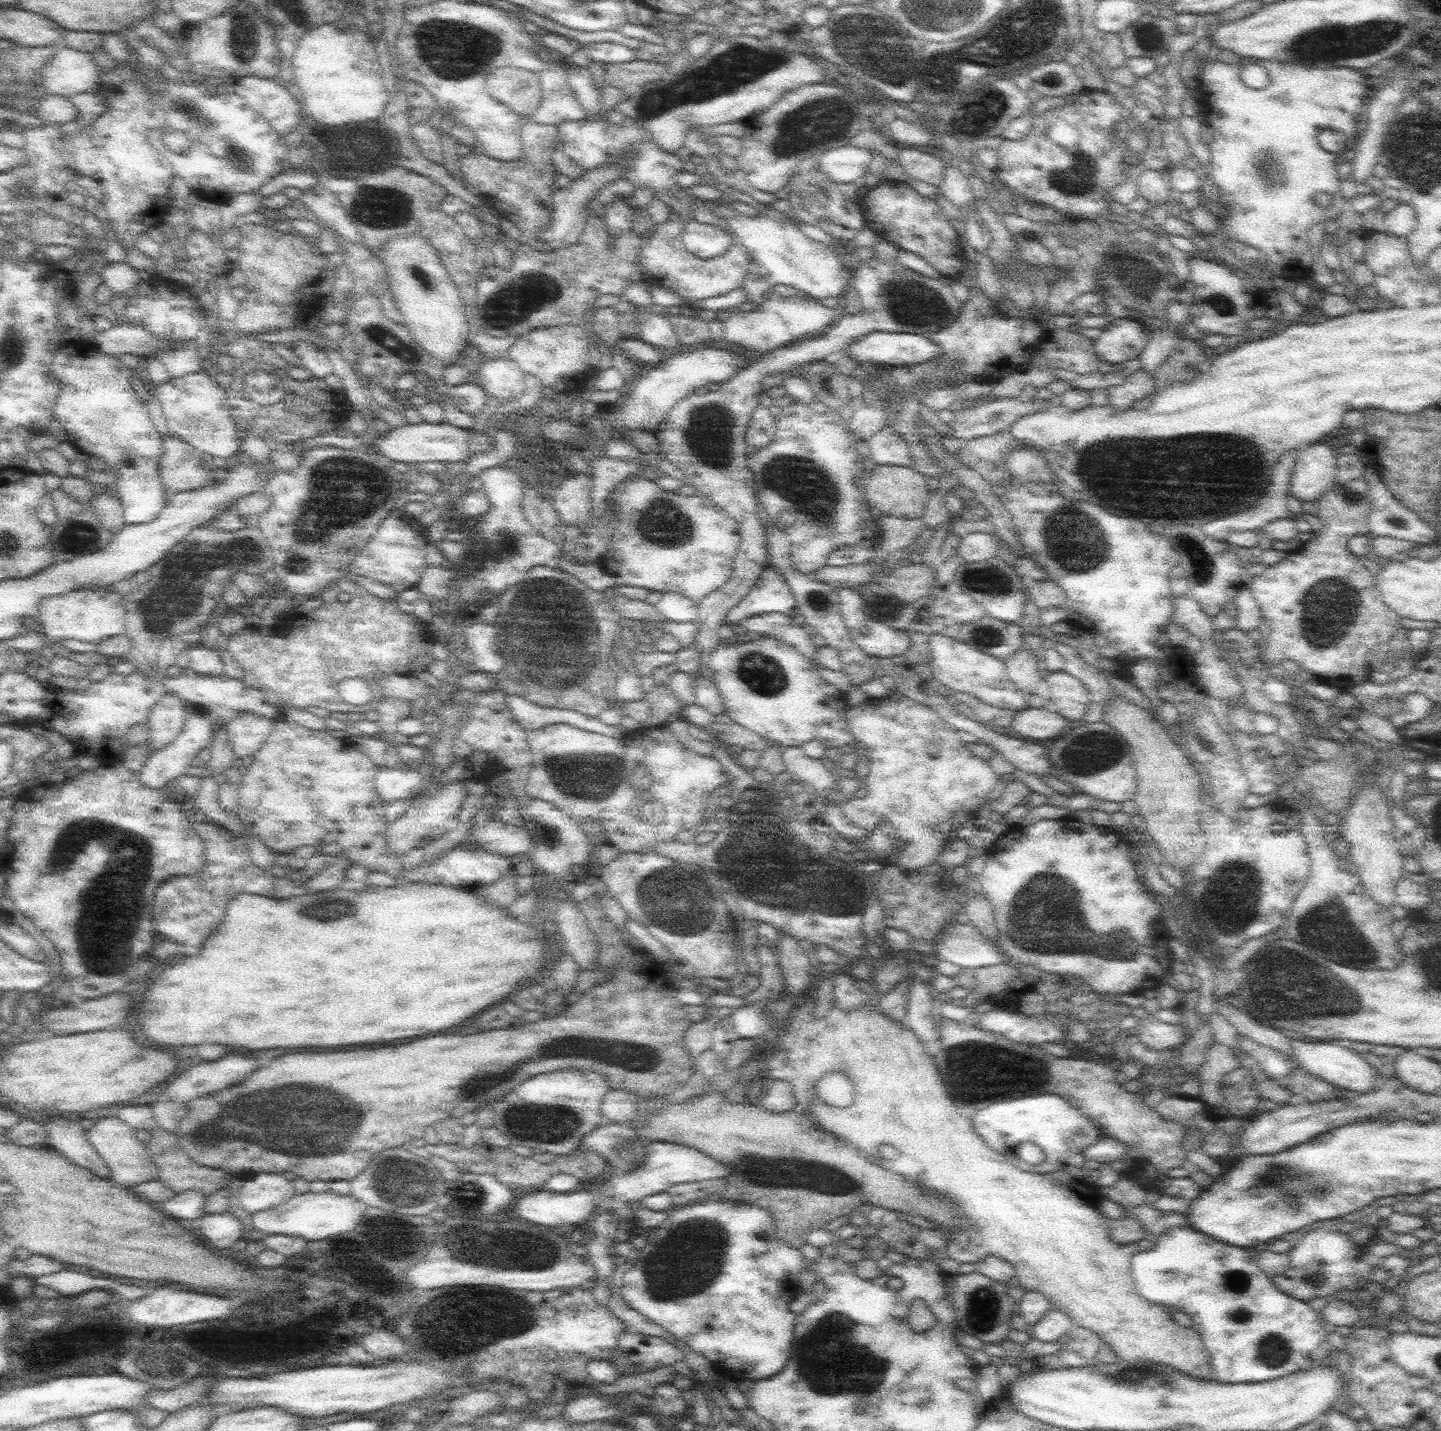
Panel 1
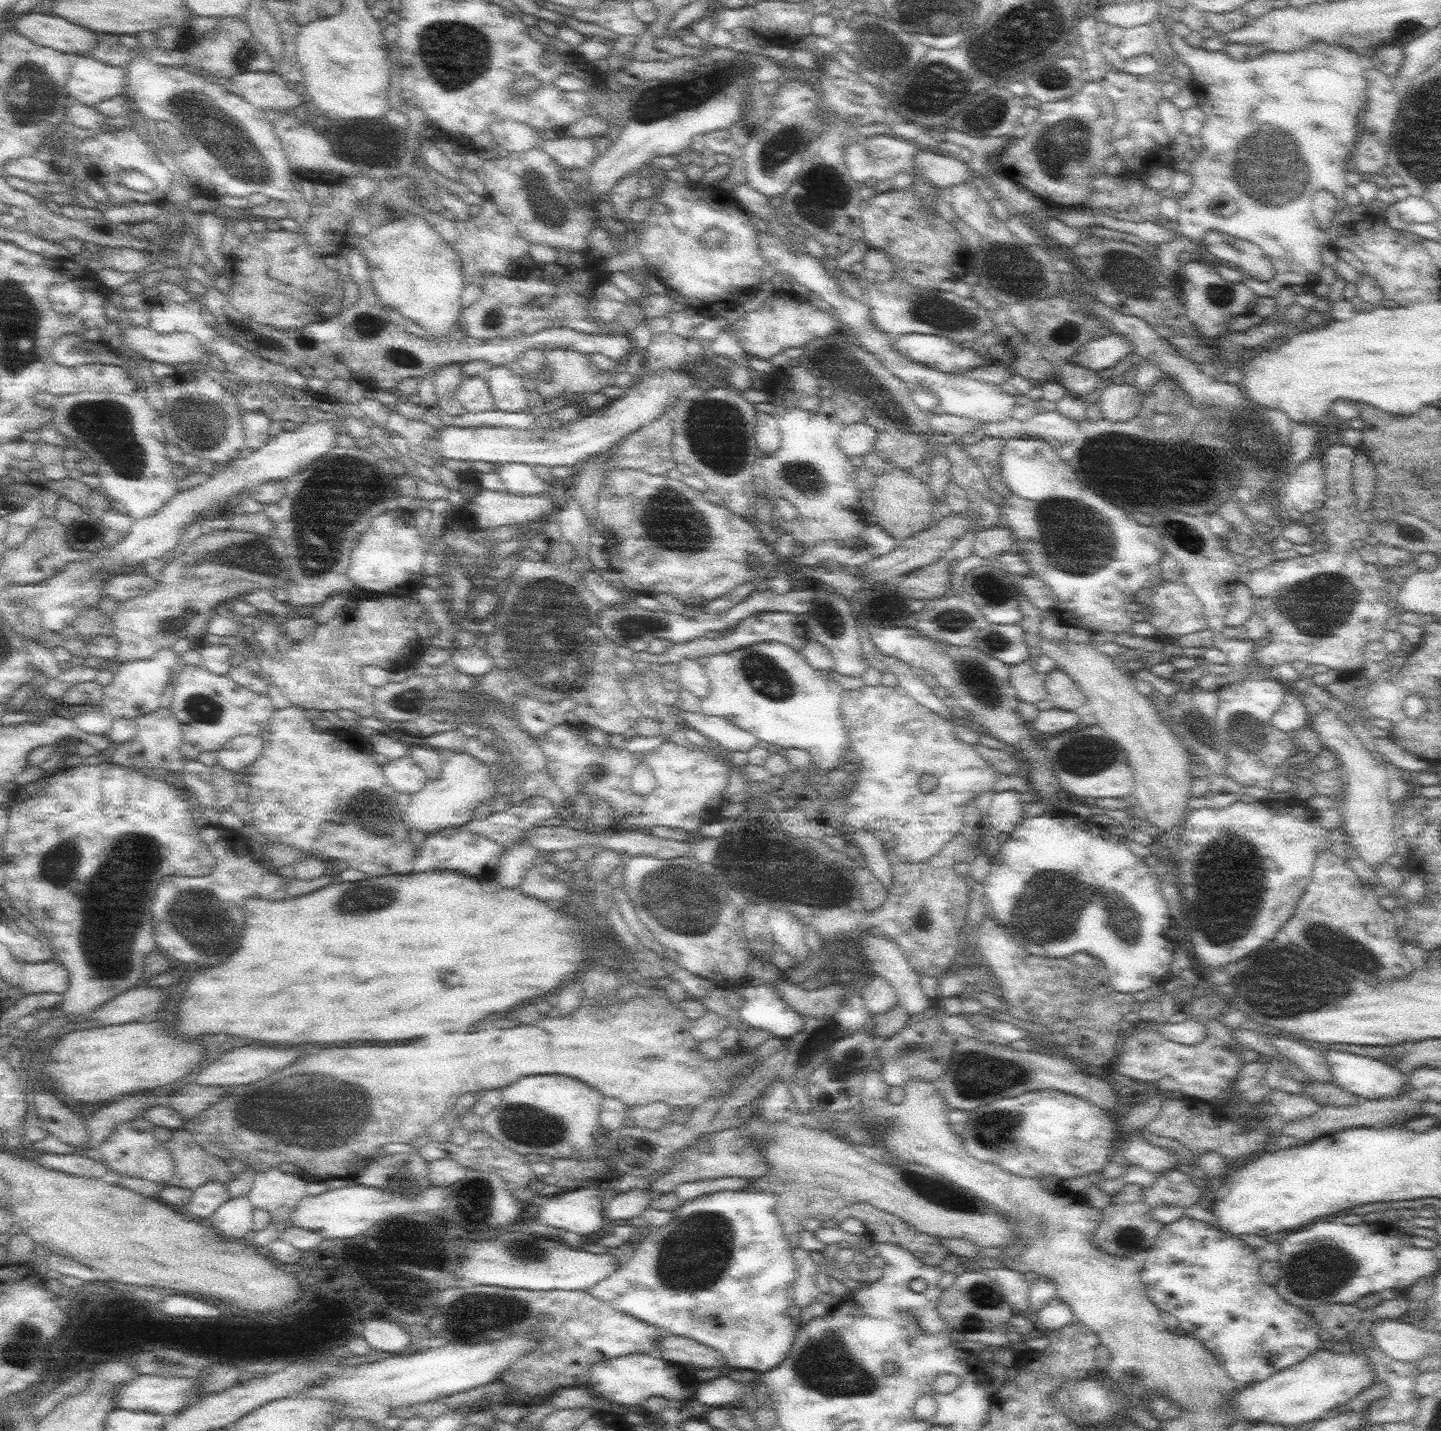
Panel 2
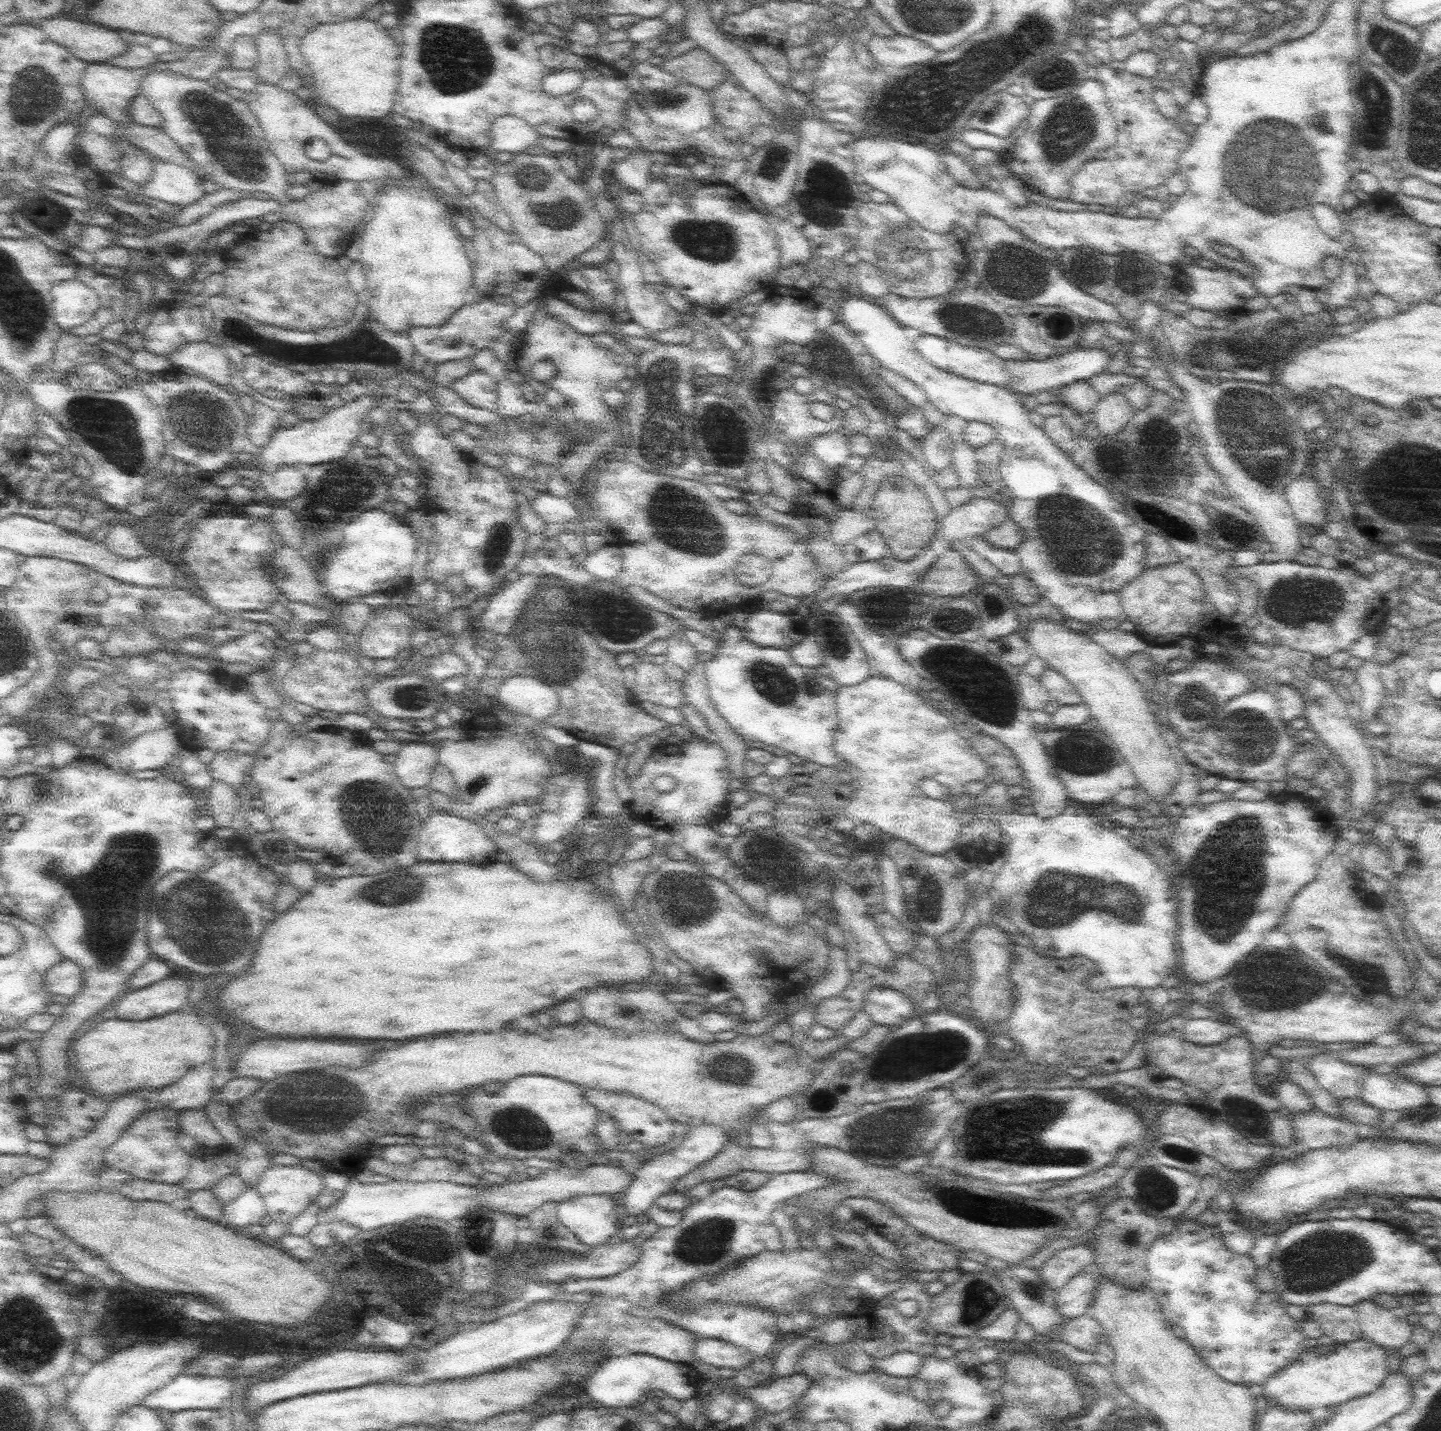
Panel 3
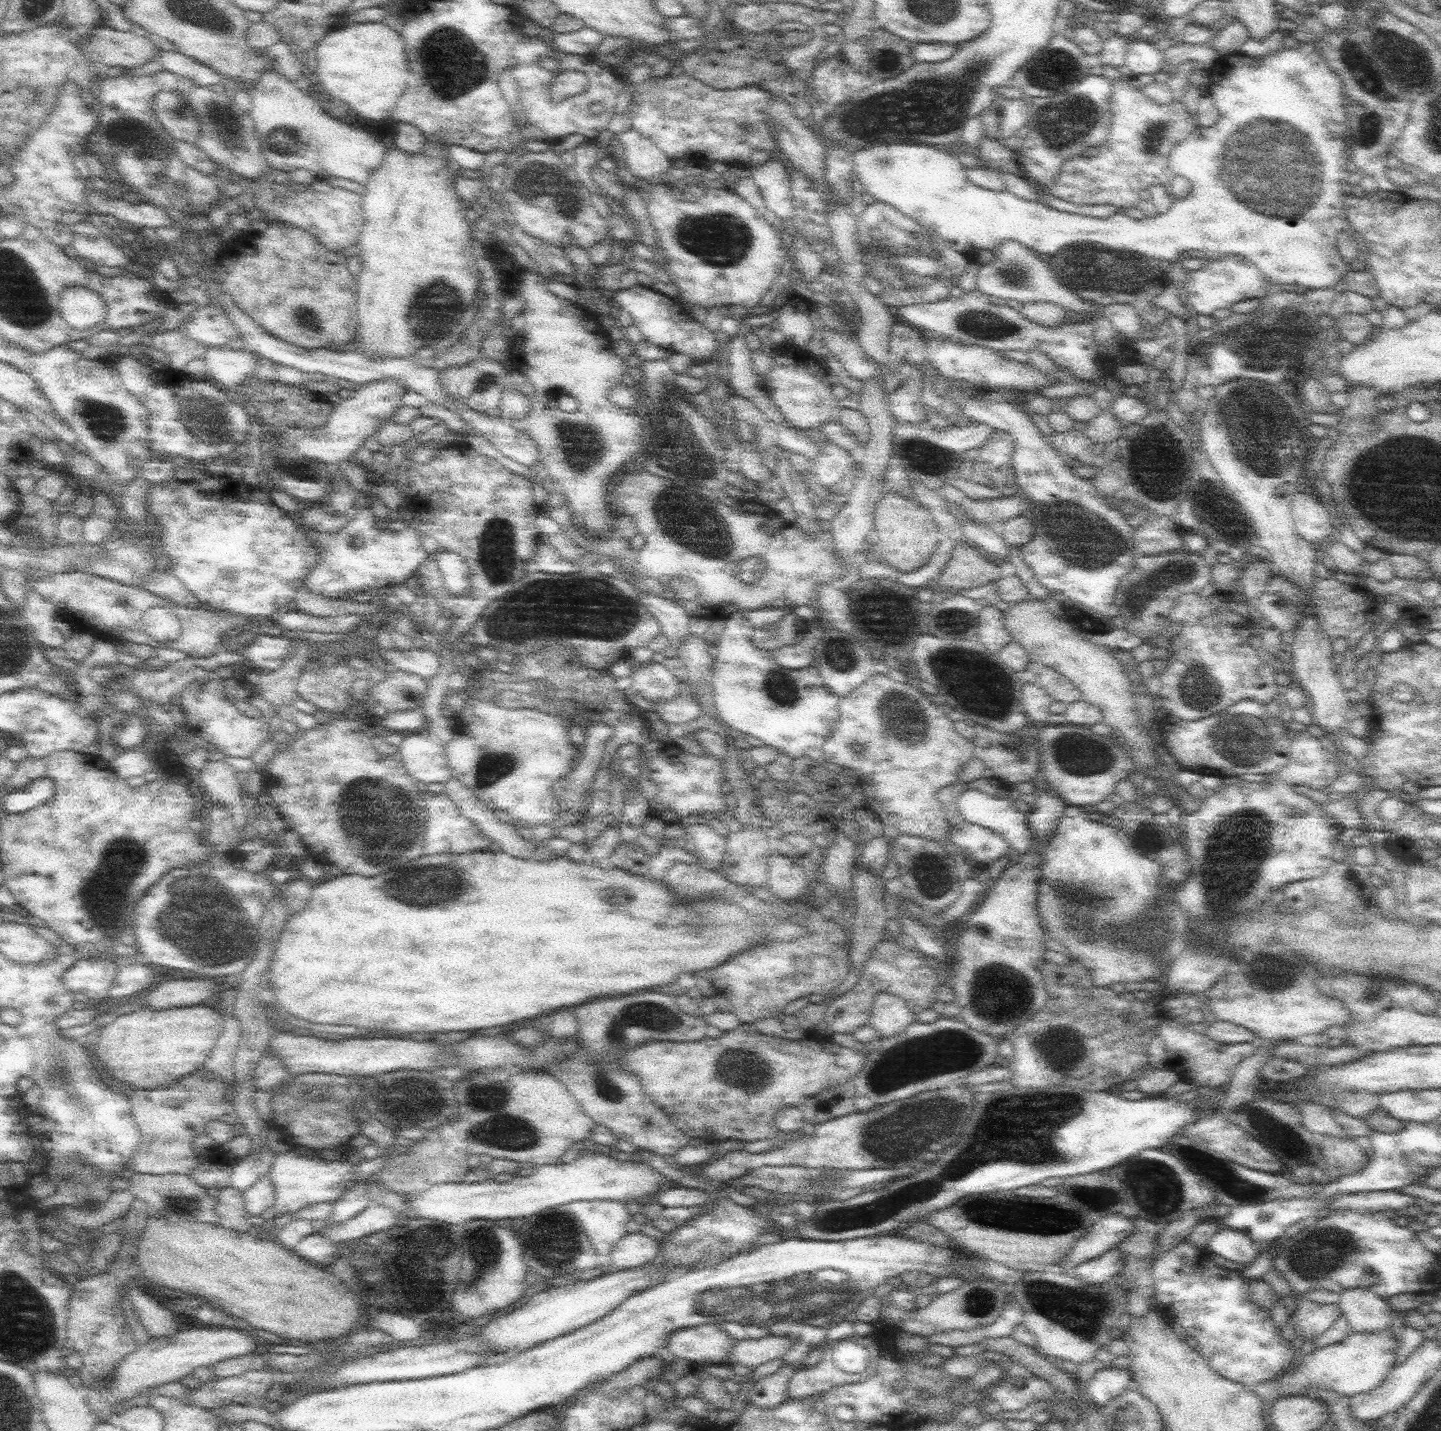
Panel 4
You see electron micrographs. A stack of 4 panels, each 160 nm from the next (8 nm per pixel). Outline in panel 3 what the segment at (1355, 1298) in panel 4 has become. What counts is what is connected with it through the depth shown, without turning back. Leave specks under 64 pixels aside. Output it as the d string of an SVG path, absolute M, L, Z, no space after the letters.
M1370 1300L1355 1304L1361 1336L1383 1346L1389 1353L1411 1342L1413 1326L1399 1319L1392 1309Z

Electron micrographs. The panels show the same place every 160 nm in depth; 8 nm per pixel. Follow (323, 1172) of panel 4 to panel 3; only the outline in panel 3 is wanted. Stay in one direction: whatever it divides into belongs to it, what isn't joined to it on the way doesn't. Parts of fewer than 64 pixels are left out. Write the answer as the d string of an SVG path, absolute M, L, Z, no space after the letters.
M305 1163L296 1165L274 1165L257 1180L257 1191L266 1203L270 1223L264 1227L264 1235L280 1240L289 1233L294 1219L311 1203L317 1200L325 1185L324 1175L305 1167Z

